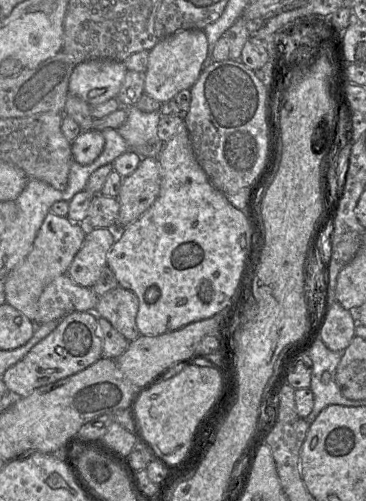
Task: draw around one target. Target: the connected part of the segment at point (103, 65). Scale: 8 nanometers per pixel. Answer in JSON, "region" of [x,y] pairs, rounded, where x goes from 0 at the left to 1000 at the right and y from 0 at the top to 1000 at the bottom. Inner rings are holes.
{"region":[[[238,120],[202,136],[189,162],[189,188],[202,190],[243,212],[287,206],[317,196],[339,162],[347,136],[320,120]]]}

